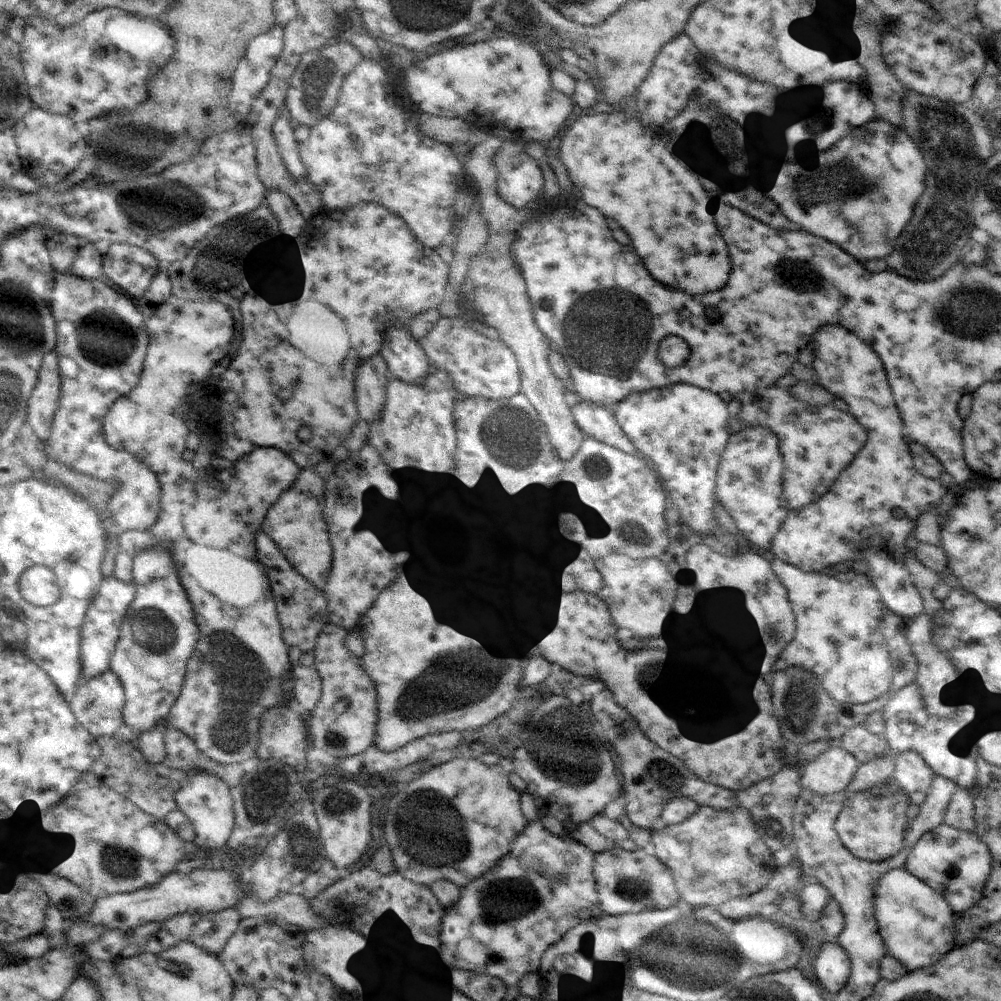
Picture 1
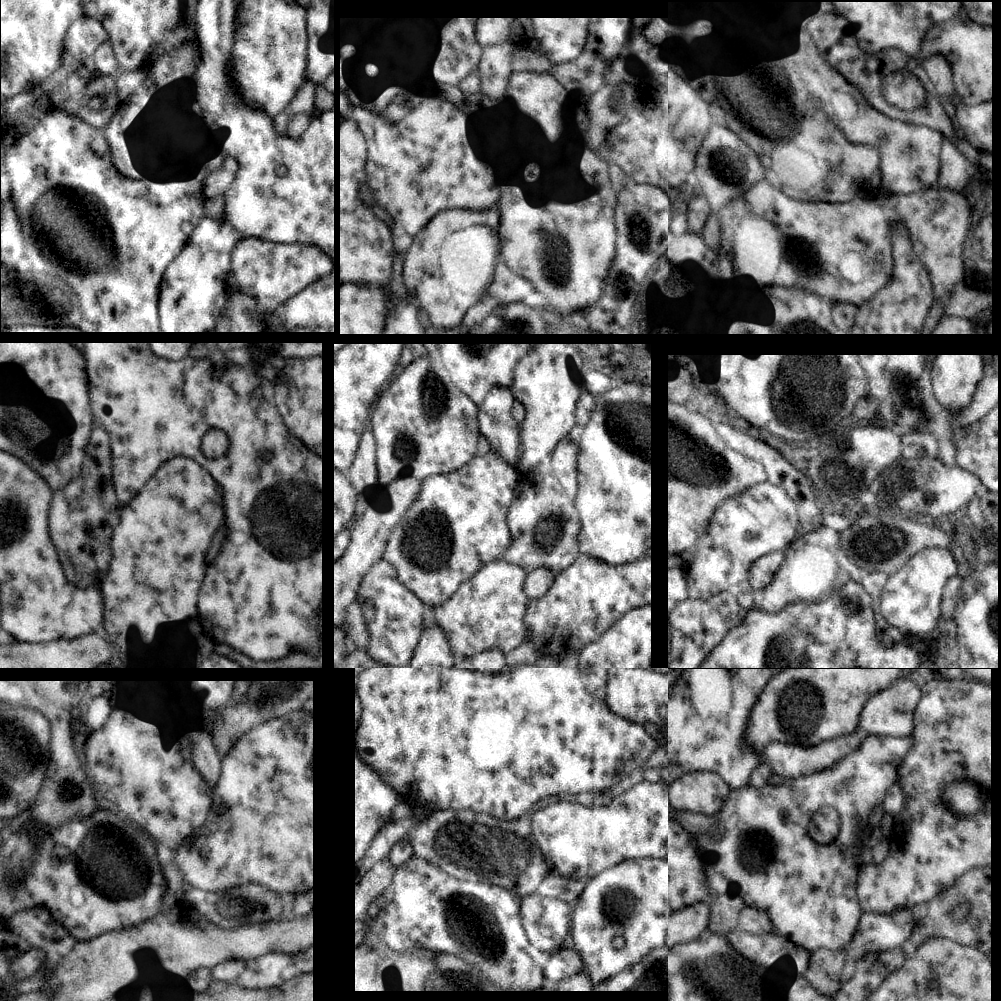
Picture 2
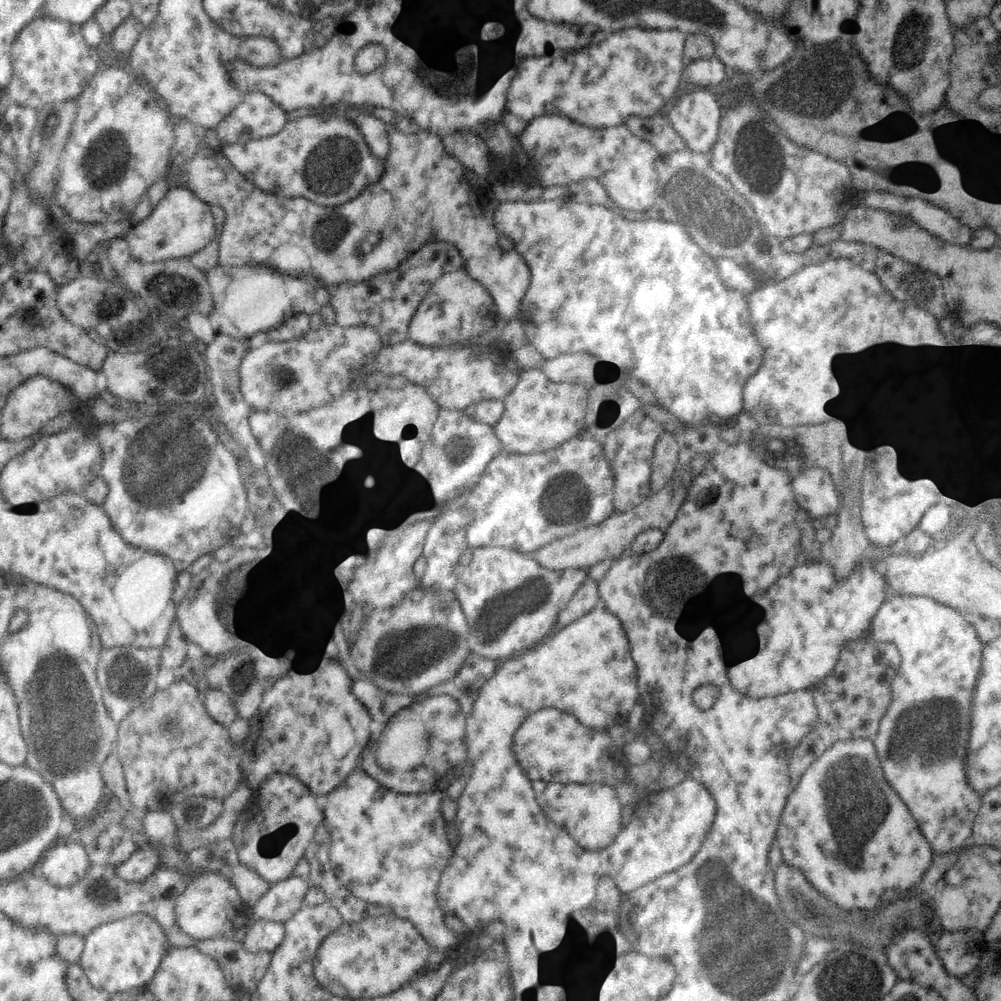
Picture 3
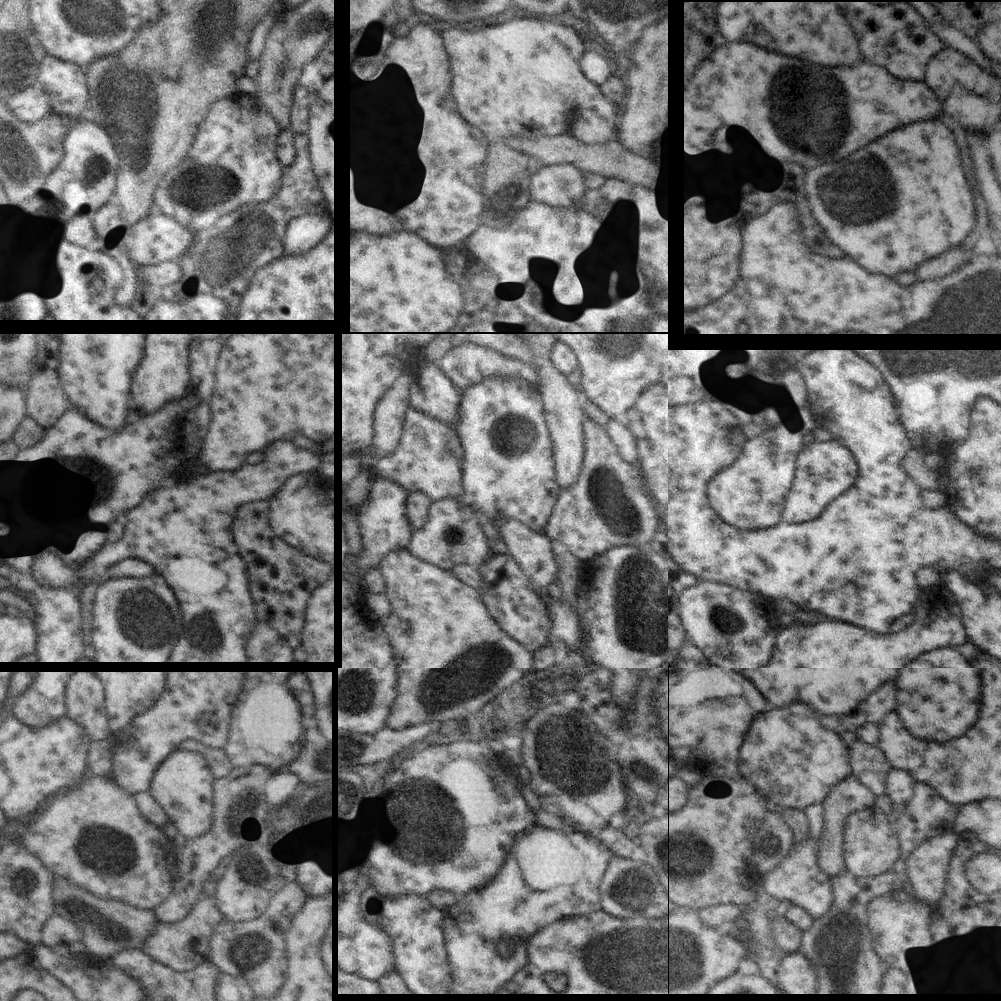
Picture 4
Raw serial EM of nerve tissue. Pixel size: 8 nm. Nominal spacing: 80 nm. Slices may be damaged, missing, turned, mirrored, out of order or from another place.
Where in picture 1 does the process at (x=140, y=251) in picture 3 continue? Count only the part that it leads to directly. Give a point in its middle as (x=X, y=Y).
(x=202, y=797)

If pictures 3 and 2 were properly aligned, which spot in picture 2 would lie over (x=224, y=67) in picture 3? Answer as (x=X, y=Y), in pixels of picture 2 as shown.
(x=945, y=739)

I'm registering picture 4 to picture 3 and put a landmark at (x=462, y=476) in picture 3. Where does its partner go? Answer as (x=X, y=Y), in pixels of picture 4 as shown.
(x=478, y=535)

